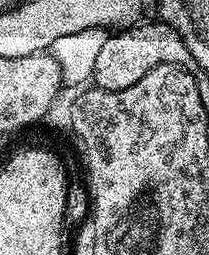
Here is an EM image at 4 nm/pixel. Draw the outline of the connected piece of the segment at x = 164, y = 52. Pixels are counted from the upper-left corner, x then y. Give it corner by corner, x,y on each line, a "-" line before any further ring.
138,23
132,27
122,28
114,35
109,35
105,44
96,56
93,69
92,84
103,91
119,91
123,87
131,87
131,83
139,83
147,71
157,65
193,65
193,57
187,51
185,41
167,24

